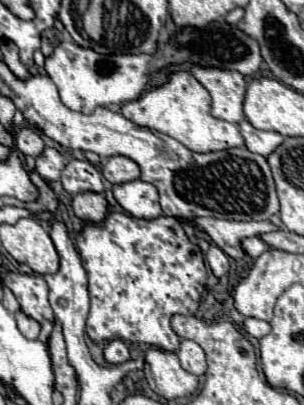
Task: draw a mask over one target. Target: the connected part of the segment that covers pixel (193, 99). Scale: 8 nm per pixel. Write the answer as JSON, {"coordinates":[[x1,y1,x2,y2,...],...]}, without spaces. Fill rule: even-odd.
{"coordinates":[[188,71,170,73,170,77,164,85,152,87,148,91,144,91,138,99,124,103,120,107,120,113,140,127,148,127,148,129,174,137,184,147,188,147,190,151,196,151,196,153,222,151,222,149,230,149,230,147,240,147,244,143,238,125,216,119,210,113,208,91]]}

